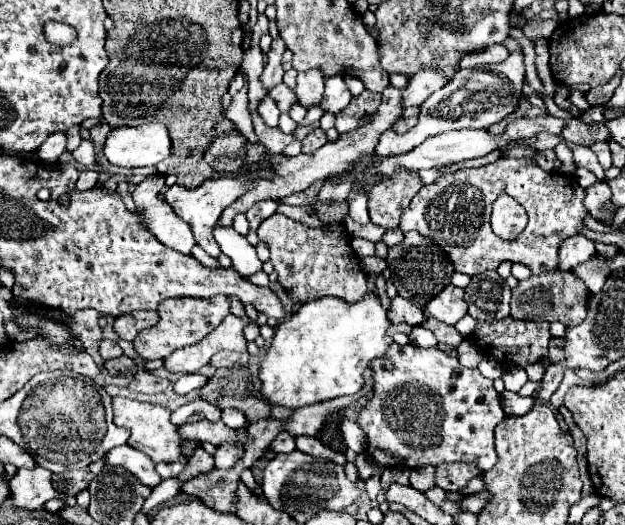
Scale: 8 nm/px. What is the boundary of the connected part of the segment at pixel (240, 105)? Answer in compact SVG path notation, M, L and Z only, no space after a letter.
M245 82L242 90L234 96L234 100L232 100L232 104L226 108L226 116L232 120L232 122L236 122L238 124L238 128L240 128L240 132L242 134L246 134L246 138L250 140L250 142L258 142L258 138L256 138L256 134L254 134L254 130L252 130L252 120L250 120L250 114L248 114L248 83Z

